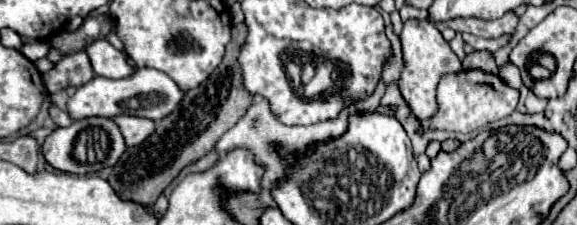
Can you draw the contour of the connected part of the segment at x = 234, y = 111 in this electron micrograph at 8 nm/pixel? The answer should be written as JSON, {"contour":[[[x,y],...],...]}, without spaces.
{"contour":[[[234,25],[232,41],[226,47],[222,65],[204,81],[200,87],[184,93],[180,105],[164,119],[156,123],[156,131],[138,147],[128,147],[112,167],[108,183],[116,189],[122,199],[136,201],[142,205],[154,205],[156,197],[172,183],[172,179],[190,163],[204,157],[216,141],[246,113],[252,95],[242,85],[242,71],[238,63],[240,47],[246,39],[246,25]]]}

